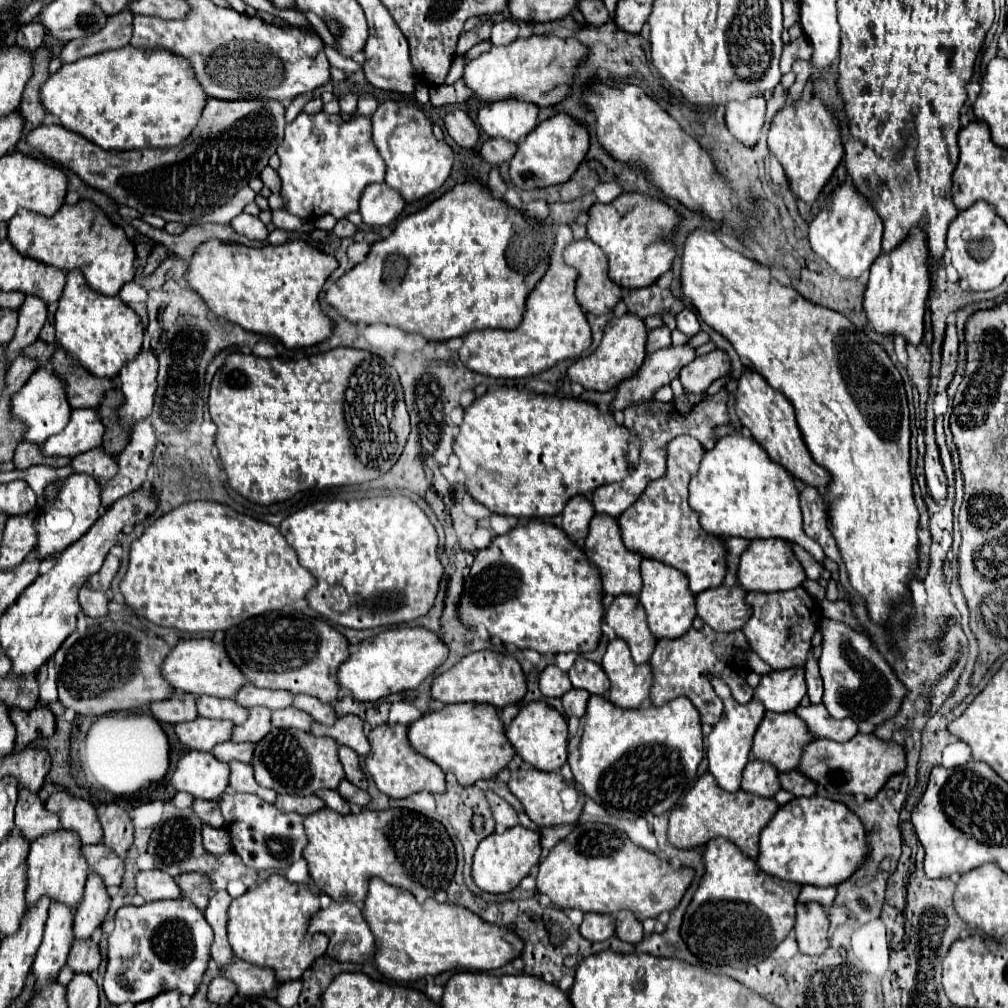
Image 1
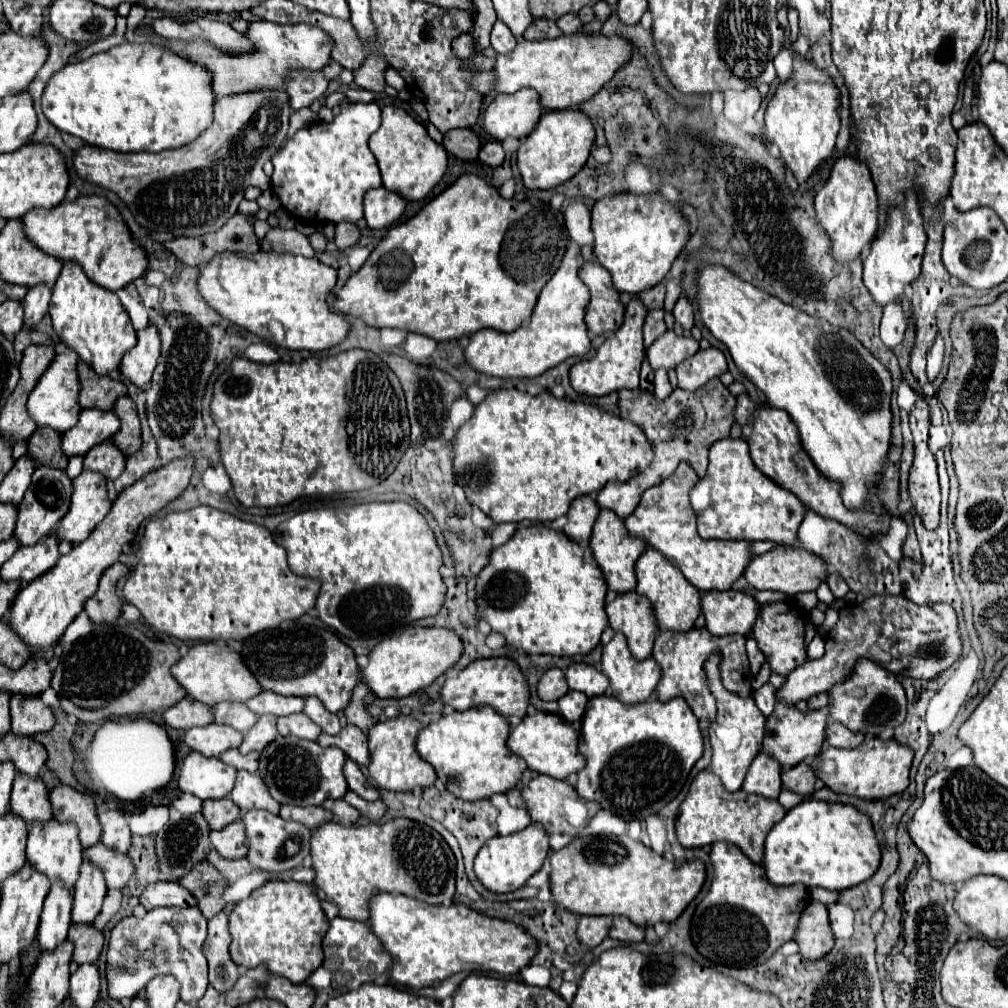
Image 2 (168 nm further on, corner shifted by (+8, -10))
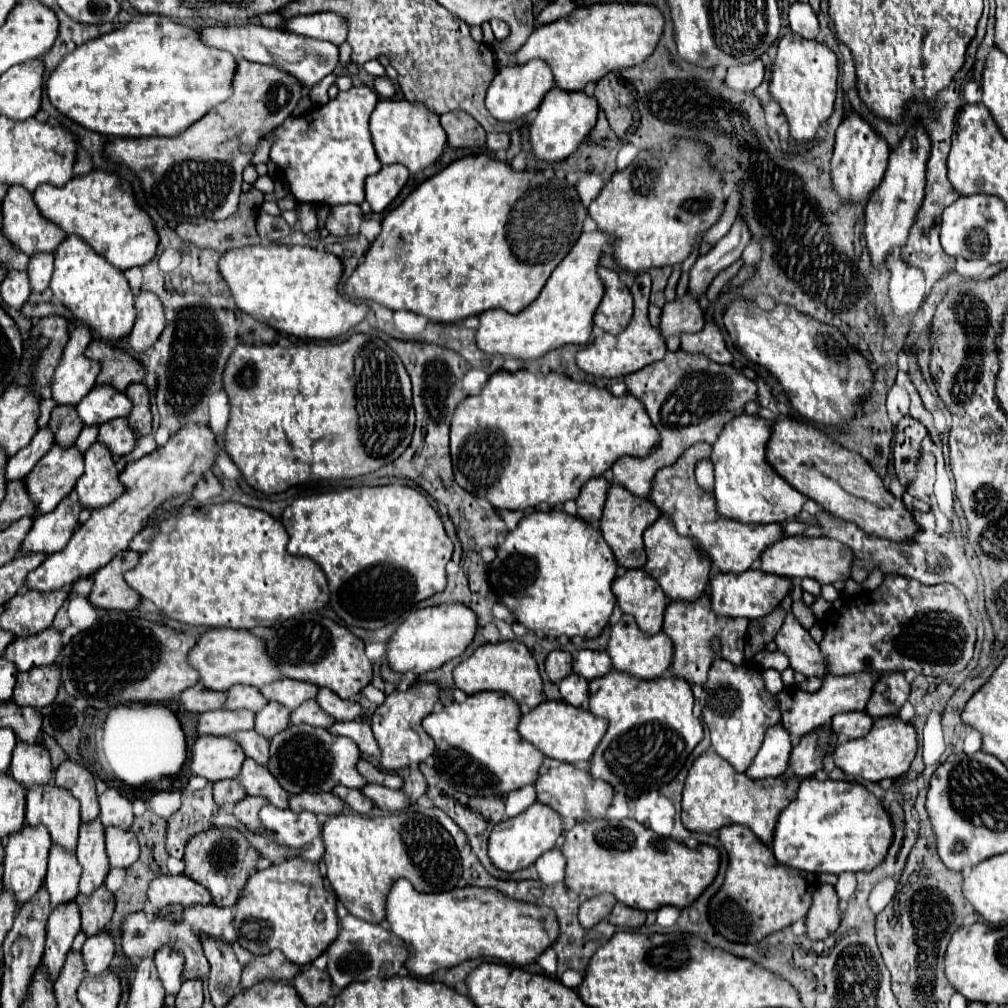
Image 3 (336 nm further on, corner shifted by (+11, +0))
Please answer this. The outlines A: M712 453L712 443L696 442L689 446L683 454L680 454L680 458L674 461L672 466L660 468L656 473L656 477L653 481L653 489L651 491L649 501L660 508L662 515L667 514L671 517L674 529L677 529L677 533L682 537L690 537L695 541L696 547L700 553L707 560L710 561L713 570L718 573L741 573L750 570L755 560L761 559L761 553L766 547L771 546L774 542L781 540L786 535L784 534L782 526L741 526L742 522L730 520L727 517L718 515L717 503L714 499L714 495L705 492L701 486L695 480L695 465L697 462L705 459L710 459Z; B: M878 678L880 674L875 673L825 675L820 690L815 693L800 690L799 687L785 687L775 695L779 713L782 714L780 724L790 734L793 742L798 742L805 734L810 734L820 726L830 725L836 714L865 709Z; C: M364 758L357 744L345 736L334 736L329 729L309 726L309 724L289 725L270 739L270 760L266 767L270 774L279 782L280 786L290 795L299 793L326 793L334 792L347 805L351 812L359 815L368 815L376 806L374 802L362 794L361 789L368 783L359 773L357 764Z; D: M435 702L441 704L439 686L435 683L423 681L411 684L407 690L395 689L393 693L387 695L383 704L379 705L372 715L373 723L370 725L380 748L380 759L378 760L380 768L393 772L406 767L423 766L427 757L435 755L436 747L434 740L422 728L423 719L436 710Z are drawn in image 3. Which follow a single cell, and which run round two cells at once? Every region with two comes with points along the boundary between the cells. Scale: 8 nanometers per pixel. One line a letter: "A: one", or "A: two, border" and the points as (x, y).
A: one
B: one
C: two, border (360, 789), (338, 784), (333, 790)
D: one

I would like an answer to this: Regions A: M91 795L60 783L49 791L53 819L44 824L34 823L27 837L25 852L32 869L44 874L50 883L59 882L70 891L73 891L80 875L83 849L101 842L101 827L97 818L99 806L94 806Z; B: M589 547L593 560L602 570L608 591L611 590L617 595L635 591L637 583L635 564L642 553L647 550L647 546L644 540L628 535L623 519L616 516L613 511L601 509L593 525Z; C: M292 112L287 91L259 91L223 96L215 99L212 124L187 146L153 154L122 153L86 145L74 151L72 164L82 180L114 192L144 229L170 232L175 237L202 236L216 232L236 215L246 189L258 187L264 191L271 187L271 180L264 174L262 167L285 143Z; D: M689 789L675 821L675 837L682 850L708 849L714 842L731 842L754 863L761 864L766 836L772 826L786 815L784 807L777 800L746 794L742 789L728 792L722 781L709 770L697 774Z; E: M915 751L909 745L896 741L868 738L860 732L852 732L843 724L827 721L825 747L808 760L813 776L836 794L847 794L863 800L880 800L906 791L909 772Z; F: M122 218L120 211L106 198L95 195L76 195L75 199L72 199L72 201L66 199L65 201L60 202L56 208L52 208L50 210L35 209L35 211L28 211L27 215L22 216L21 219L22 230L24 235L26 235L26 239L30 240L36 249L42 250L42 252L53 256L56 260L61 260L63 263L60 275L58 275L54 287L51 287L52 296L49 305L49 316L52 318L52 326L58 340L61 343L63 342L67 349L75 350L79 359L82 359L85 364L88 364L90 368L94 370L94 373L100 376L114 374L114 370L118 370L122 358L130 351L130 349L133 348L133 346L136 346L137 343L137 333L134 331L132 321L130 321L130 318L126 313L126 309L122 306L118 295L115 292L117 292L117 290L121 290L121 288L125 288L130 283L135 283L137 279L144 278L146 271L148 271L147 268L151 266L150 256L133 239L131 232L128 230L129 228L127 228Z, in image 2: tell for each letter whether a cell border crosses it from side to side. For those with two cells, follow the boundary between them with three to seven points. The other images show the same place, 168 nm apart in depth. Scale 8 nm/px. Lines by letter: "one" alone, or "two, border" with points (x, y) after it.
A: two, border (52, 819), (60, 822), (71, 822), (77, 829), (79, 844), (83, 848)
B: one
C: one
D: one
E: two, border (864, 738), (855, 747), (825, 747)
F: two, border (63, 263), (73, 261), (91, 281), (114, 293)

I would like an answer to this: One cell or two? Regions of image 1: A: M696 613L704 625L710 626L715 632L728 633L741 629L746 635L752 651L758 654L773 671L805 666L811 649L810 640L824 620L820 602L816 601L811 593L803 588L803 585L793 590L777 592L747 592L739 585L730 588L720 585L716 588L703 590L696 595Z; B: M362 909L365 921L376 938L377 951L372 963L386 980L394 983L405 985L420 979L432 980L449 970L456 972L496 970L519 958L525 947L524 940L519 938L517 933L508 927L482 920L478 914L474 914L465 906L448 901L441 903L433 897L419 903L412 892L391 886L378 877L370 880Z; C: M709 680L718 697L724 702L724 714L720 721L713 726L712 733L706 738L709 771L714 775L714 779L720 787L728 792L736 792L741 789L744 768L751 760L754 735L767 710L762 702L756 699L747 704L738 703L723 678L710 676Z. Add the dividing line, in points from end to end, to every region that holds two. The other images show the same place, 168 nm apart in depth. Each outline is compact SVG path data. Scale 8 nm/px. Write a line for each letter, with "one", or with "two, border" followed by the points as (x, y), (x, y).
A: two, border (747, 592), (745, 599), (752, 608), (752, 613), (741, 629)
B: one
C: one

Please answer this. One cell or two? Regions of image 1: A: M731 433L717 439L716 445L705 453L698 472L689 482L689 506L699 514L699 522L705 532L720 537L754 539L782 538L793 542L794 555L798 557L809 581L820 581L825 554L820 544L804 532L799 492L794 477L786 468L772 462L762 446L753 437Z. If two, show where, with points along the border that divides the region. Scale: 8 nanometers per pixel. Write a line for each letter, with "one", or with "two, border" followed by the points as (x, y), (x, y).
A: two, border (793, 545), (796, 544), (803, 547), (821, 565)

